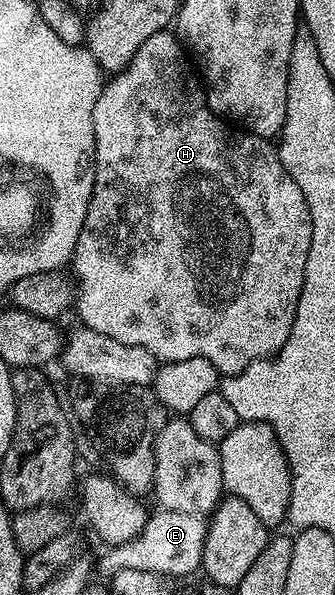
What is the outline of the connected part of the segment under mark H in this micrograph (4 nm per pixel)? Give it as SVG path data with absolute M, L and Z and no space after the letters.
M167 29L167 30L164 30L164 31L157 31L157 32L156 32L156 33L152 33L152 37L148 37L148 41L144 41L144 45L140 45L140 49L136 49L136 57L132 57L132 61L131 61L131 62L130 62L130 63L129 63L129 64L128 64L128 65L127 65L127 67L125 67L125 69L124 69L124 70L123 70L123 71L119 71L119 72L117 72L117 74L115 74L115 75L114 75L114 76L113 76L113 78L111 78L111 79L114 79L114 80L112 80L112 81L111 81L111 83L110 83L110 80L109 80L109 82L107 82L107 83L106 83L106 84L105 84L105 86L103 86L103 88L102 88L102 92L101 92L101 93L100 93L100 97L99 97L99 98L98 98L98 100L97 100L97 101L96 101L96 109L92 109L92 129L93 129L93 130L94 130L94 188L93 188L93 189L92 189L92 197L91 197L91 198L90 198L90 204L89 204L89 205L88 205L88 213L87 213L87 214L86 214L86 216L85 216L85 217L84 217L84 229L80 229L80 237L79 237L79 238L78 238L78 240L77 240L77 241L76 241L76 249L75 249L75 250L74 250L74 257L73 257L73 260L72 260L72 268L73 268L73 267L74 267L74 271L73 271L73 270L72 270L72 279L73 279L73 282L74 282L74 283L75 283L75 284L76 284L76 312L77 312L77 311L78 311L78 315L79 315L79 317L80 317L80 318L82 318L82 319L79 319L79 320L80 320L80 323L81 323L81 326L84 326L84 327L87 327L87 328L88 328L88 329L92 329L92 330L93 330L93 331L95 331L95 332L96 332L96 333L104 333L104 337L112 337L112 341L120 341L120 342L121 342L121 343L123 343L123 344L124 344L124 345L140 345L140 349L148 349L148 353L152 353L152 354L153 354L153 355L154 355L154 358L155 358L155 359L157 359L157 360L159 360L159 361L161 361L161 362L162 362L162 363L175 363L175 362L176 362L176 361L188 361L188 357L204 357L204 361L212 361L212 365L213 365L213 366L214 366L214 368L215 368L215 369L217 369L217 370L218 370L218 373L219 373L219 376L222 376L222 377L225 377L225 376L228 376L228 375L239 375L239 374L240 374L240 373L241 373L241 371L243 371L243 370L244 370L244 369L248 369L248 365L252 365L252 364L253 364L253 363L255 363L255 361L257 361L257 360L258 360L258 359L268 359L268 358L271 358L271 357L273 357L273 356L275 356L275 355L277 355L277 353L278 353L278 350L279 350L279 349L280 349L280 348L281 348L281 347L282 347L282 346L283 346L283 345L284 345L284 341L288 341L288 333L292 333L292 321L293 321L293 320L294 320L294 318L295 318L295 317L296 317L296 305L297 305L297 304L298 304L298 298L299 298L299 297L300 297L300 293L301 293L301 292L302 292L302 286L303 286L303 285L304 285L304 265L308 265L308 249L309 249L309 248L310 248L310 246L311 246L311 245L312 245L312 221L311 221L311 217L310 217L310 214L309 214L309 213L308 213L308 203L307 203L307 202L306 202L306 201L304 201L304 193L300 193L300 185L296 185L296 181L292 181L292 177L291 177L291 176L290 176L290 174L289 174L289 173L288 173L288 169L284 169L284 165L283 165L283 164L282 164L282 162L281 162L281 161L280 161L280 157L279 157L279 156L278 156L278 149L277 149L277 146L275 146L275 144L274 144L274 143L273 143L273 142L271 142L271 140L268 140L268 139L261 139L261 138L260 138L260 137L259 137L259 135L251 135L251 134L250 134L250 132L249 132L249 131L247 131L247 130L245 130L245 129L235 129L235 128L234 128L234 127L233 127L233 126L231 126L231 124L230 124L230 123L229 123L229 122L227 122L227 120L225 120L225 119L223 119L223 118L222 118L222 116L220 116L220 115L215 115L215 113L214 113L214 111L213 111L213 109L212 109L212 108L211 108L211 107L210 107L210 106L209 106L209 105L208 105L208 104L207 104L207 103L206 103L206 96L205 96L205 94L204 94L204 91L203 91L203 88L202 88L202 87L201 87L201 86L200 86L200 83L199 83L199 80L198 80L198 79L197 79L197 78L194 78L194 79L195 79L195 80L194 80L194 79L186 79L186 59L187 59L187 63L188 63L188 55L187 55L187 52L186 52L186 51L185 51L185 50L184 50L184 47L183 47L183 44L182 44L182 43L181 43L181 42L180 42L180 40L179 40L179 38L178 38L178 36L177 36L177 34L175 34L175 32L174 32L174 31L173 31L173 30L170 30L170 29Z

